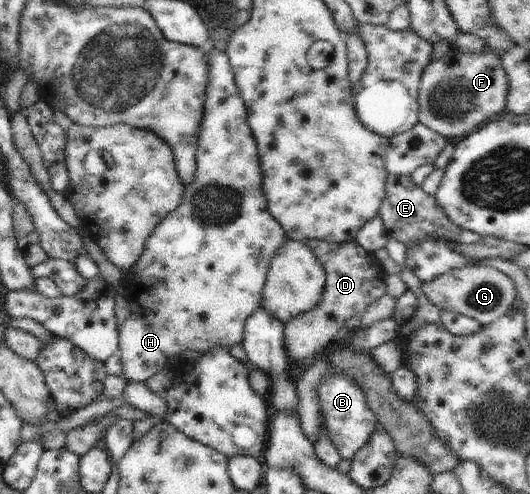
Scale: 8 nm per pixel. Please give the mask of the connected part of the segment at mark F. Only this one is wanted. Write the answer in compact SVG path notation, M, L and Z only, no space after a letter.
M485 48L481 52L463 54L452 49L447 57L430 62L422 74L419 123L453 142L462 139L505 114L510 84L502 57L493 51Z

